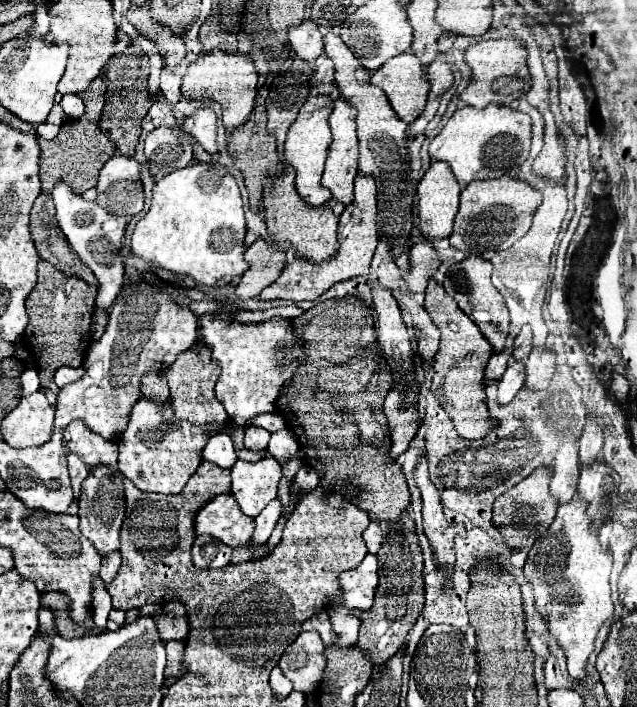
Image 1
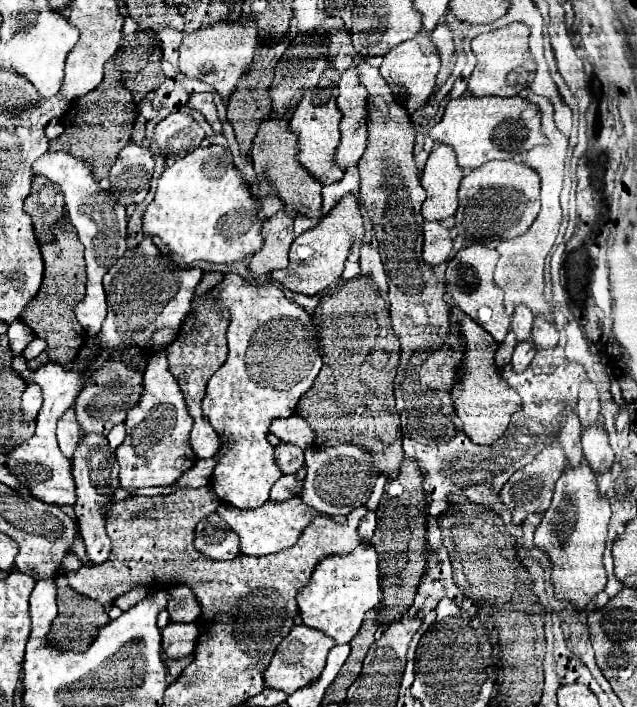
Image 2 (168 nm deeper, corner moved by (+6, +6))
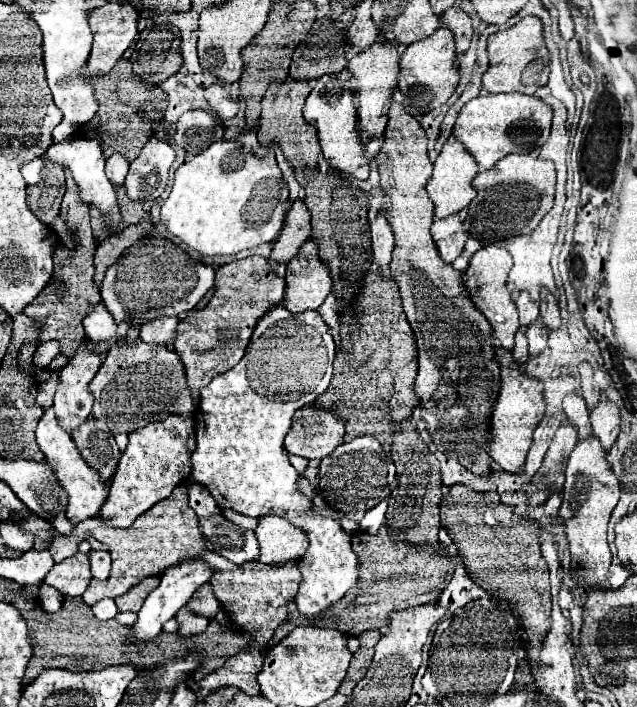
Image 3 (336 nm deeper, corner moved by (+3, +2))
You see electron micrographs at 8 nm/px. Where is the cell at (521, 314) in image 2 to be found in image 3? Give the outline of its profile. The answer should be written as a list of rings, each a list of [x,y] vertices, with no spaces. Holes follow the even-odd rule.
[[[518,292],[516,306],[518,306],[518,312],[520,312],[520,324],[522,324],[522,328],[526,328],[526,324],[538,320],[538,304],[530,298],[528,292]]]

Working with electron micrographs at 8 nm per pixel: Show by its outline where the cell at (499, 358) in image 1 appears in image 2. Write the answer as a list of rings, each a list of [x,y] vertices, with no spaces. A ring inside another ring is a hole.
[[[509,332],[507,338],[505,338],[505,342],[501,342],[499,348],[497,348],[497,352],[495,352],[495,364],[497,364],[497,368],[505,368],[511,362],[511,352],[513,352],[515,344],[517,344],[515,334]]]

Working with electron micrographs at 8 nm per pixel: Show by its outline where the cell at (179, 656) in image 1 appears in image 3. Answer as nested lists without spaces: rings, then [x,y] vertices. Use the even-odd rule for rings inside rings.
[[[186,606],[176,614],[176,620],[180,624],[180,636],[192,636],[192,634],[200,634],[206,630],[208,626],[208,618],[200,616],[196,612],[190,612]]]

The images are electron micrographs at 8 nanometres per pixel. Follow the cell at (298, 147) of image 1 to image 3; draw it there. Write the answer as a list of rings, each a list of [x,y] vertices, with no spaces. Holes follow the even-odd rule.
[[[348,70],[338,72],[340,76],[328,76],[320,78],[316,86],[312,88],[306,106],[304,106],[304,118],[310,120],[310,124],[318,130],[318,140],[324,150],[324,158],[332,168],[338,168],[346,174],[352,174],[358,180],[366,180],[370,176],[370,160],[366,158],[366,146],[362,146],[360,132],[356,128],[356,106],[354,106],[354,78]]]

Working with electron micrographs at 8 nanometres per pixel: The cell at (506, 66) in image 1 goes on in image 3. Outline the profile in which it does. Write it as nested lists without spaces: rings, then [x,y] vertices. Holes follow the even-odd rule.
[[[526,16],[508,30],[496,32],[488,38],[488,58],[490,68],[482,78],[482,86],[488,92],[524,92],[534,94],[540,86],[548,82],[550,52],[544,44],[542,22],[536,16]]]

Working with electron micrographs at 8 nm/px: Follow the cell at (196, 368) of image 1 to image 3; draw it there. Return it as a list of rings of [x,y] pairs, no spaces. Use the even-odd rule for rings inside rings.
[[[248,256],[218,268],[212,300],[206,308],[188,312],[188,316],[178,324],[174,338],[174,350],[186,366],[188,384],[194,396],[198,396],[200,388],[208,386],[212,378],[240,362],[258,320],[282,302],[284,288],[284,278],[280,278],[262,256]]]

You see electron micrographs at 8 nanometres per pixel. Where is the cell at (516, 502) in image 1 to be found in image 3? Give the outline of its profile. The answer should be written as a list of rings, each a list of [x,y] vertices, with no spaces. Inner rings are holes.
[[[564,422],[558,430],[556,436],[550,444],[550,450],[546,452],[544,464],[534,474],[532,482],[526,484],[526,494],[530,506],[544,504],[554,492],[558,492],[564,484],[564,470],[566,470],[566,460],[572,452],[572,448],[578,442],[578,434],[574,432],[574,426]]]

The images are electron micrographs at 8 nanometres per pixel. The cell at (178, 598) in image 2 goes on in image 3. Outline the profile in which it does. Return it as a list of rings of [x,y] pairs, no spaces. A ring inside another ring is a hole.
[[[202,584],[196,592],[194,592],[194,596],[190,598],[190,602],[186,604],[192,612],[198,612],[198,614],[202,614],[202,616],[208,616],[210,620],[216,616],[216,612],[220,610],[220,602],[218,602],[218,598],[214,596],[214,592],[212,592],[212,586],[210,584]]]

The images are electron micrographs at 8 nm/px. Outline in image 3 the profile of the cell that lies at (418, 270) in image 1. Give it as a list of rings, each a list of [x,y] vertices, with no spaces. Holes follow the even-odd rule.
[[[452,214],[448,218],[442,220],[434,220],[432,224],[432,238],[440,250],[440,256],[444,262],[454,262],[462,250],[466,240],[470,238],[468,232],[462,226],[462,220],[458,218],[458,214]]]

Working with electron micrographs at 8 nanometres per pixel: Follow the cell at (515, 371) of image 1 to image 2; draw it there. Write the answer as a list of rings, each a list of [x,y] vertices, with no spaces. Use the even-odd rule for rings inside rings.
[[[519,342],[513,350],[513,358],[511,358],[511,370],[521,374],[527,370],[527,366],[531,364],[535,356],[535,346],[531,342]]]

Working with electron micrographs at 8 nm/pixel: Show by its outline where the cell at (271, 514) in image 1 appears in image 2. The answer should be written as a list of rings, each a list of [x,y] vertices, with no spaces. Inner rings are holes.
[[[293,474],[289,476],[281,476],[273,488],[271,488],[271,494],[269,494],[269,500],[275,500],[275,502],[283,502],[283,500],[289,500],[293,496],[297,496],[303,488],[303,482],[295,480]]]

